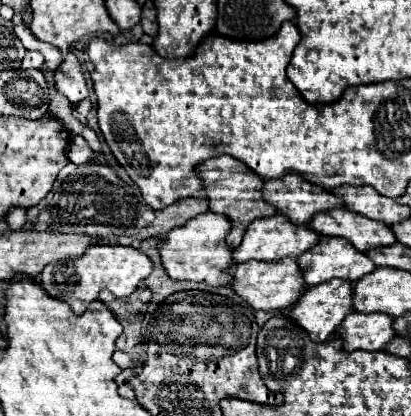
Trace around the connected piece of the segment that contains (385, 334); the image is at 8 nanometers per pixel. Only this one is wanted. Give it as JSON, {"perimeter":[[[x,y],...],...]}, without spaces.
{"perimeter":[[[349,313],[335,333],[343,341],[345,351],[381,351],[381,345],[395,337],[391,321],[393,317],[385,313]]]}

